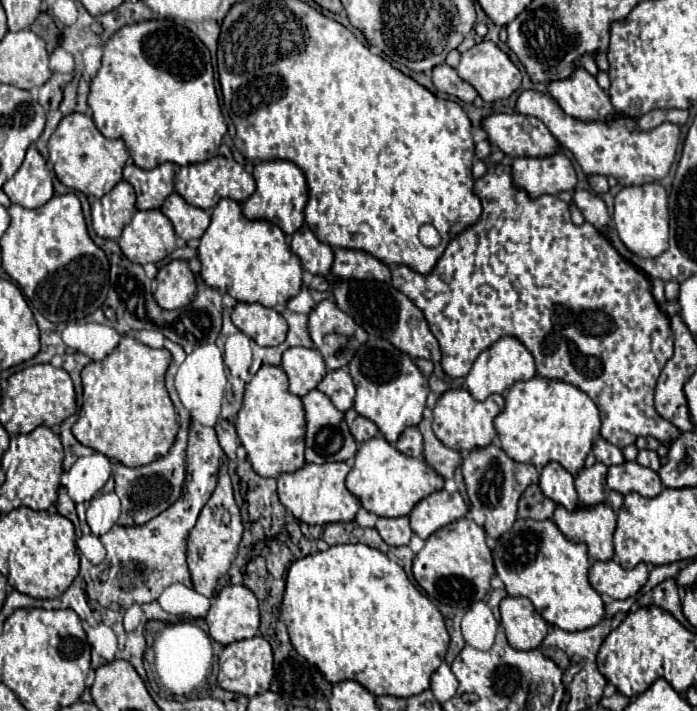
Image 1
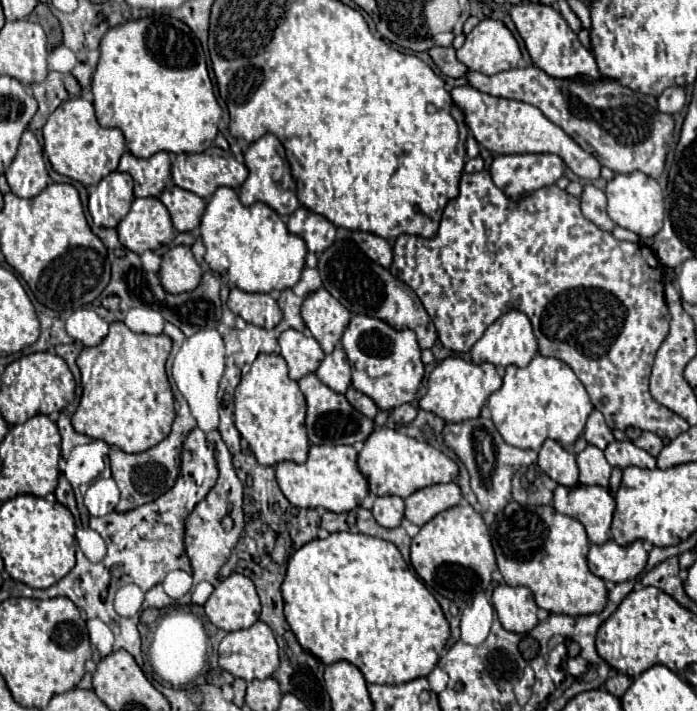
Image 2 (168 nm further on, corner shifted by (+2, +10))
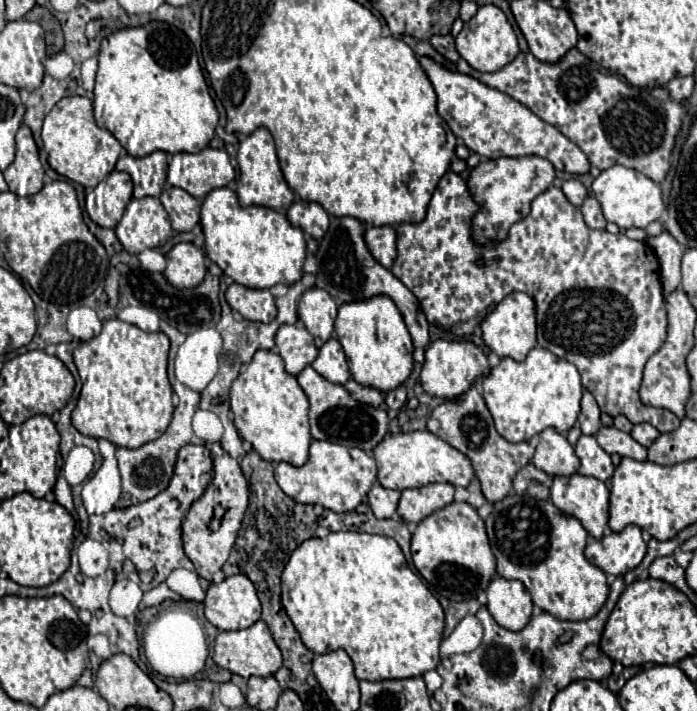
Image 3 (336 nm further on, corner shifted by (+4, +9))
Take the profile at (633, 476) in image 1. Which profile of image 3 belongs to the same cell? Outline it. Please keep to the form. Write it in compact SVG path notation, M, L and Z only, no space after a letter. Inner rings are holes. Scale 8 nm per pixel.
M602 426L600 432L596 434L596 440L600 444L600 448L608 454L618 454L618 456L628 456L632 460L644 462L648 456L648 450L644 446L640 446L630 434L616 430L616 428L606 428Z

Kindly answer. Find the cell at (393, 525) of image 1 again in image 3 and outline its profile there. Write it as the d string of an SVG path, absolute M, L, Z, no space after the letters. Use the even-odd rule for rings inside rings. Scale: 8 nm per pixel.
M378 482L368 492L368 504L370 504L374 516L380 518L380 520L392 518L392 514L398 508L398 500L400 500L398 490L386 490Z

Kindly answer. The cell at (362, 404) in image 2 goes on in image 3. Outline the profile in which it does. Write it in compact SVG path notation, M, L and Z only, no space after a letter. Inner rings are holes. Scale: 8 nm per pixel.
M348 380L348 382L344 384L344 388L348 390L348 394L350 394L352 398L356 398L356 400L362 402L362 404L368 404L368 406L374 406L374 408L378 408L378 406L384 404L384 394L382 394L382 392L372 390L372 388L366 388L366 386L360 386L360 384L356 384L354 380Z

